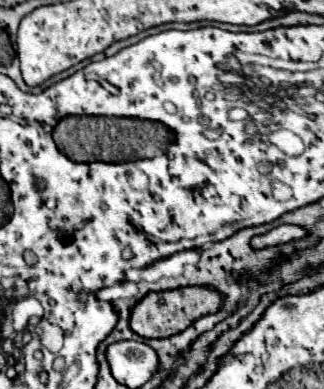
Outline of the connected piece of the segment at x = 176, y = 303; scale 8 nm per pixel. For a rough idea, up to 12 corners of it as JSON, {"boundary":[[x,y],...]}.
{"boundary":[[212,288],[150,292],[130,310],[142,338],[168,338],[216,312]]}

